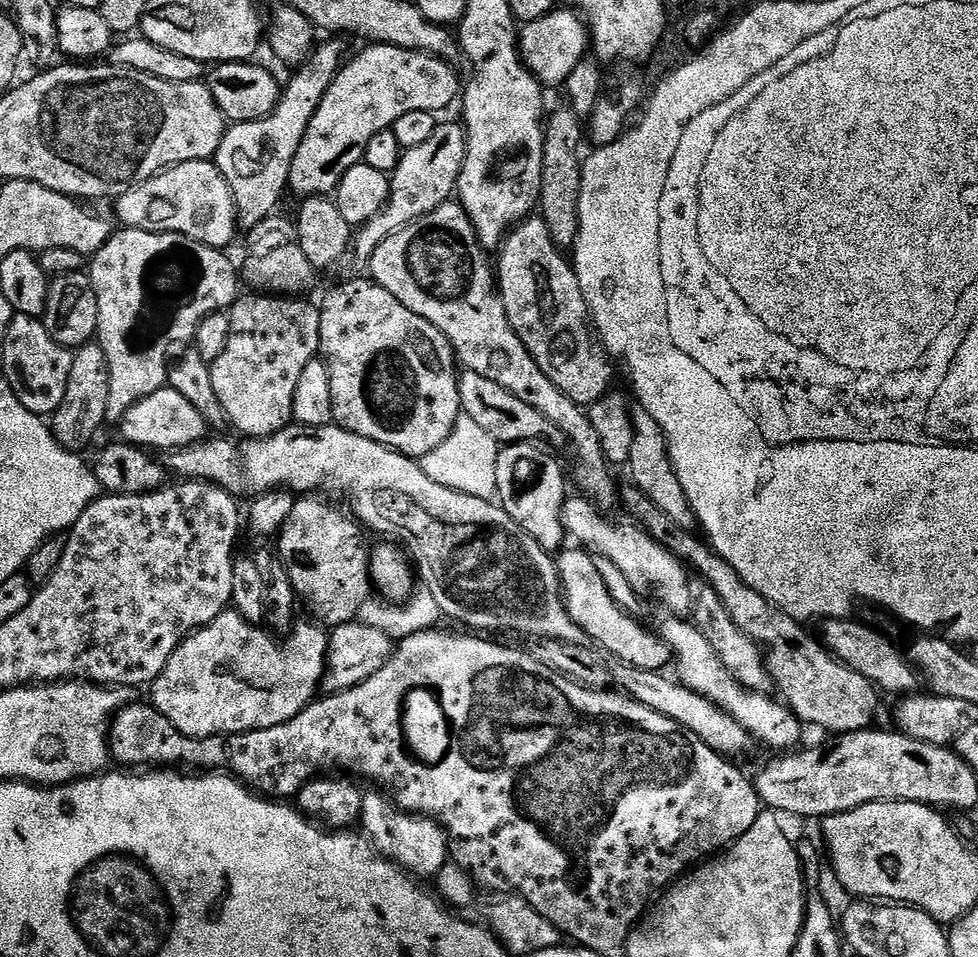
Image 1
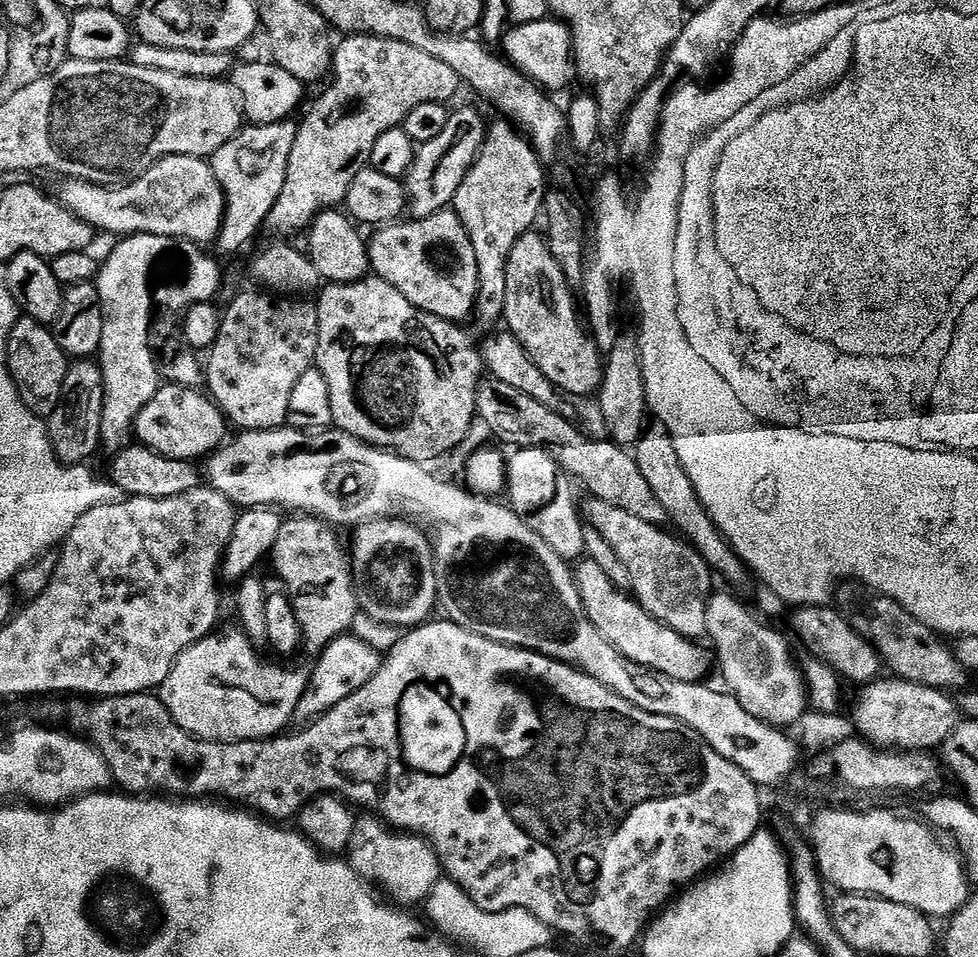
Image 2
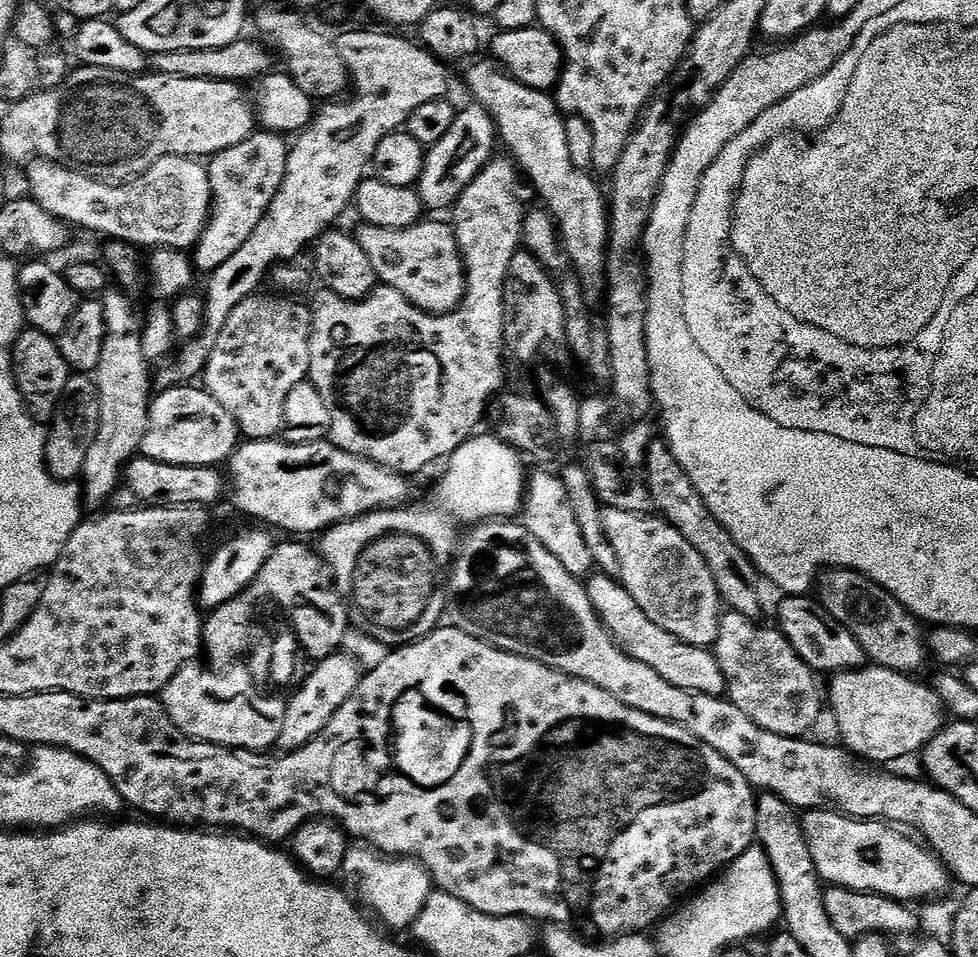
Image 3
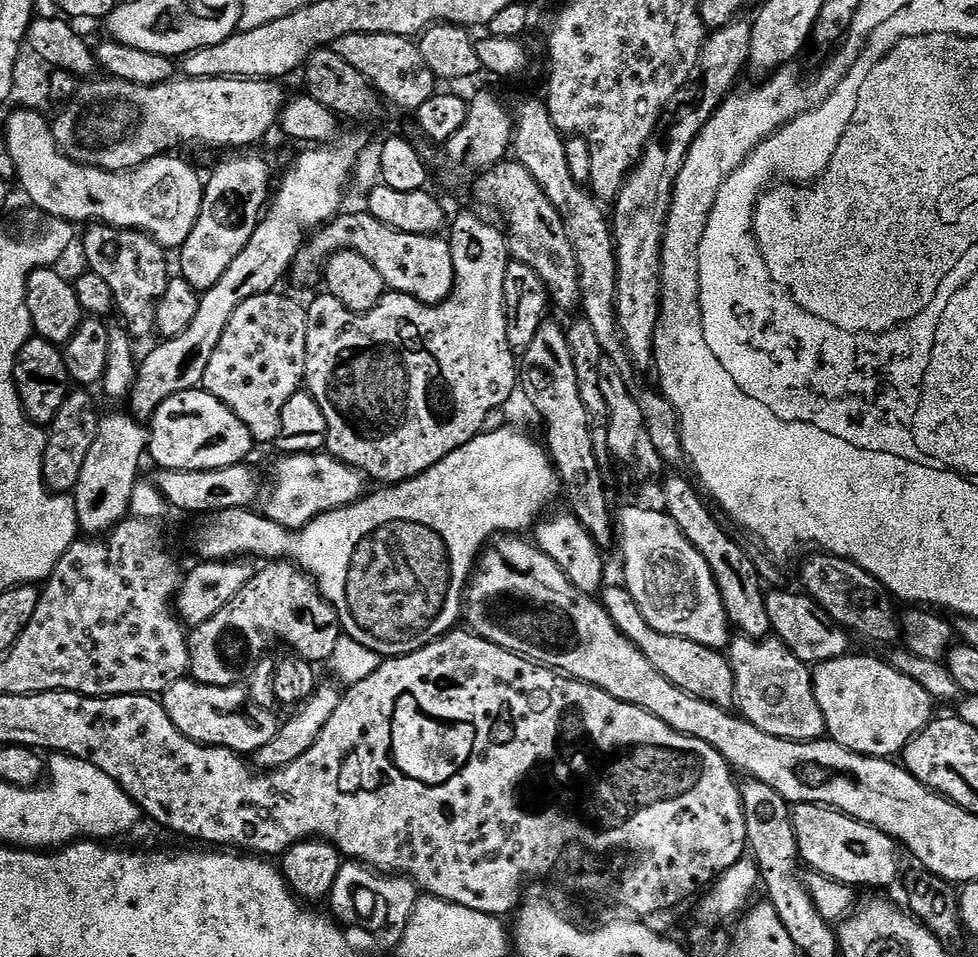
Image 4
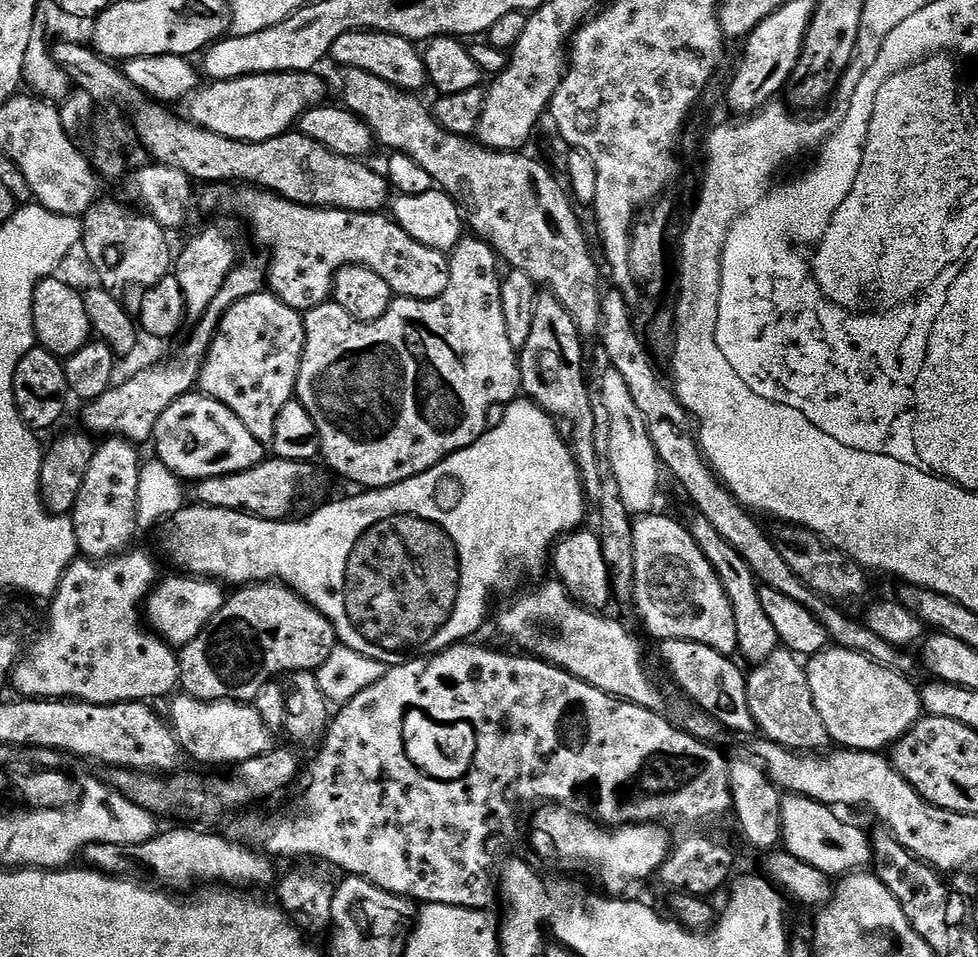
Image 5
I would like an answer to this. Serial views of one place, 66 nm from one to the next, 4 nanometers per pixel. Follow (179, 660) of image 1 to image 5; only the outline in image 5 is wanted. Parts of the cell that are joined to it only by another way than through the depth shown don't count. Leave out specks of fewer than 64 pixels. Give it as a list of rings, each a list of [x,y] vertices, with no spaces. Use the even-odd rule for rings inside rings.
[[[187,694],[177,695],[176,698],[172,704],[170,723],[180,749],[187,757],[193,756],[200,764],[235,766],[272,751],[273,729],[262,722],[258,710],[251,703],[238,700],[196,700]]]

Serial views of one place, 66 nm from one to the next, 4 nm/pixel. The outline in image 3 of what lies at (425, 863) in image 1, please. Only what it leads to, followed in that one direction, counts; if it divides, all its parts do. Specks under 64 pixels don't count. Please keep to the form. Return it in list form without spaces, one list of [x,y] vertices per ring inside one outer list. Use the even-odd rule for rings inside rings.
[[[368,846],[349,847],[345,854],[343,875],[348,875],[352,884],[357,884],[372,899],[374,907],[388,924],[396,928],[415,925],[422,914],[424,904],[434,891],[434,881],[427,868],[419,860],[411,858],[389,858],[377,854]]]

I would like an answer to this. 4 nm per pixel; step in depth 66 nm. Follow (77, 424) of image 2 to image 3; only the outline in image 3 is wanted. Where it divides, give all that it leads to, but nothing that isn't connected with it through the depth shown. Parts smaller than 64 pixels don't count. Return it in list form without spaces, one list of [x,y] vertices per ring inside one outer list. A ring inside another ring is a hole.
[[[88,374],[69,375],[64,399],[46,428],[48,441],[44,447],[44,463],[55,480],[72,482],[77,479],[76,475],[79,477],[83,473],[86,454],[98,434],[99,417],[100,395],[95,379]]]

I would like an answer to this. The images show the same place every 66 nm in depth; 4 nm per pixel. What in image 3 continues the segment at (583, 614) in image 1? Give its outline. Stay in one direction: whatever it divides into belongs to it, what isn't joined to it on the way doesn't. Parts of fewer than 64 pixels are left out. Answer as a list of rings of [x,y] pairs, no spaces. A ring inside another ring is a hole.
[[[593,575],[587,581],[586,587],[594,610],[600,615],[600,621],[604,623],[604,629],[628,655],[658,670],[658,674],[662,674],[662,678],[666,678],[670,686],[687,692],[700,692],[703,696],[725,695],[726,681],[716,661],[715,651],[682,642],[674,634],[650,622],[642,606],[638,606],[638,602],[634,602],[634,598],[626,591],[619,579],[611,575]]]

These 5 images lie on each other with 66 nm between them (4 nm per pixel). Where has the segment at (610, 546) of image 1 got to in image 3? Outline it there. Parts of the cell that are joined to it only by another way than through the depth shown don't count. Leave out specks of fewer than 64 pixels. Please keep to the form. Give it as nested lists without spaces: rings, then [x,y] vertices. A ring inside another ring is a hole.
[[[613,508],[603,517],[604,535],[618,558],[618,579],[634,602],[642,606],[646,618],[682,642],[711,649],[718,638],[722,601],[702,554],[659,515]]]

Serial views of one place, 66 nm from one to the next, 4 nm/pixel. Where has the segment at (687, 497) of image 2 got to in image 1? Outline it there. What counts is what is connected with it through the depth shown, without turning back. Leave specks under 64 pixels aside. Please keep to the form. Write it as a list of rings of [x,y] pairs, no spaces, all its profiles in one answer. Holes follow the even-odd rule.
[[[636,406],[632,408],[632,429],[634,430],[633,442],[630,446],[630,454],[626,465],[627,471],[632,471],[631,483],[638,486],[662,514],[667,514],[678,526],[695,529],[697,527],[696,515],[682,490],[682,482],[678,482],[678,474],[674,474],[672,459],[668,453],[666,442],[658,422],[650,418],[645,408]]]

